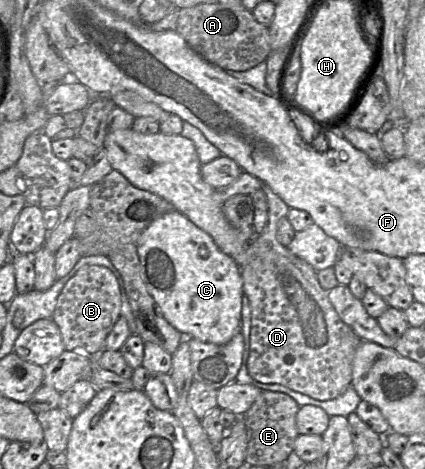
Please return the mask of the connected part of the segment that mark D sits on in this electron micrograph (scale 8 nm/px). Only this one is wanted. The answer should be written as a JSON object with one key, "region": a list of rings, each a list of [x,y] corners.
{"region":[[[266,184],[262,185],[268,205],[268,223],[246,250],[246,264],[240,266],[243,292],[251,305],[250,352],[247,370],[251,378],[265,384],[280,384],[317,400],[339,396],[351,383],[355,351],[361,341],[345,324],[321,288],[317,272],[303,259],[291,253],[277,239],[278,222],[290,207]]]}

